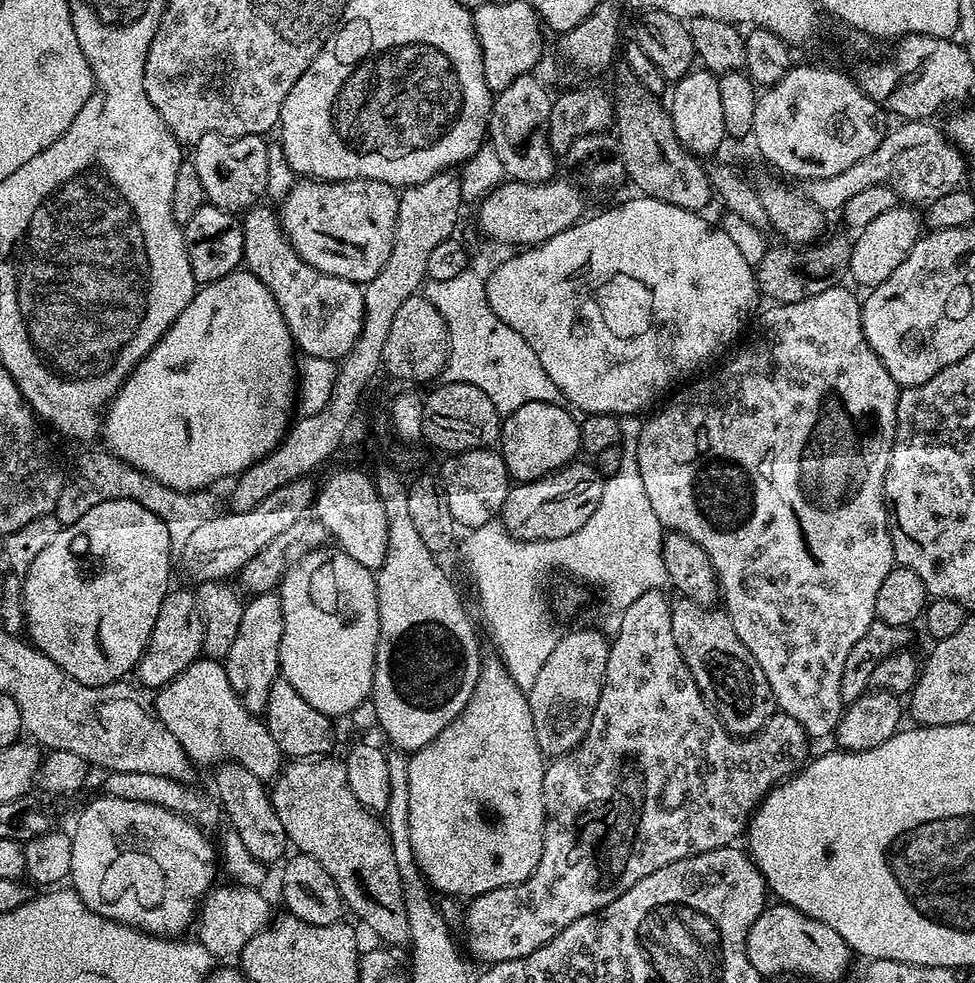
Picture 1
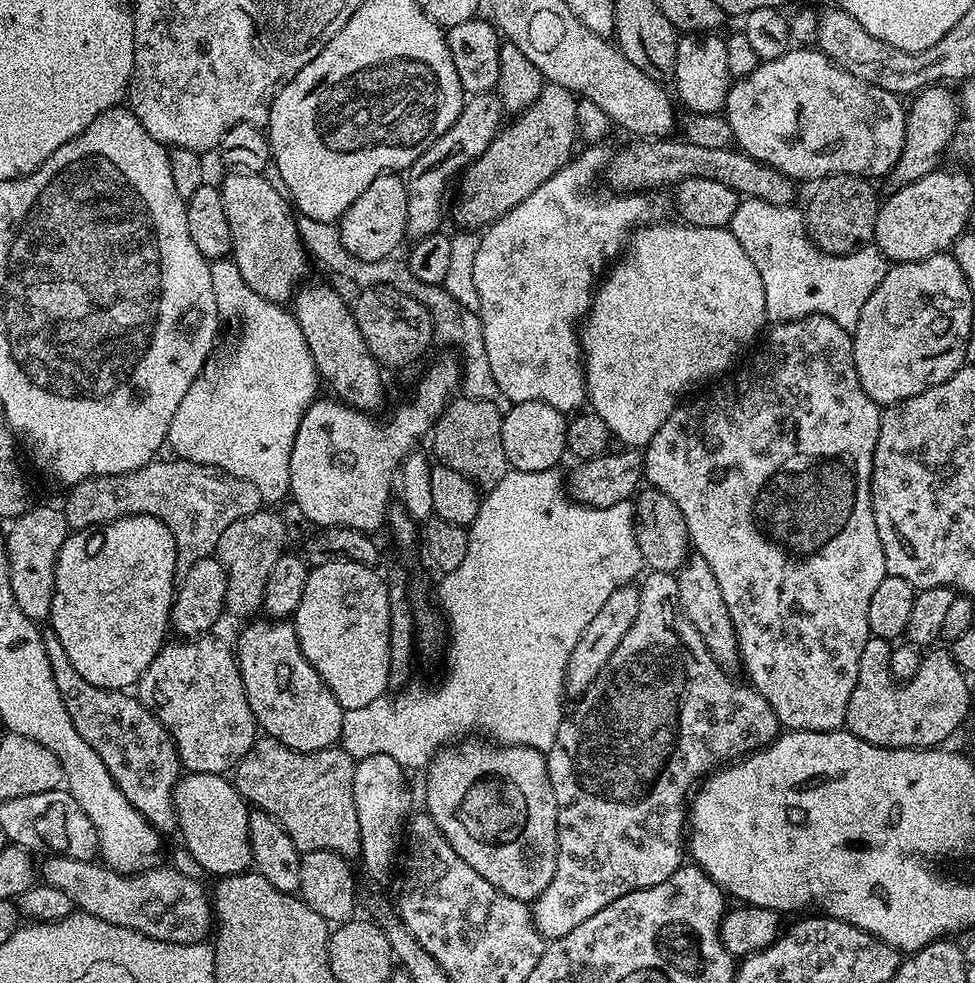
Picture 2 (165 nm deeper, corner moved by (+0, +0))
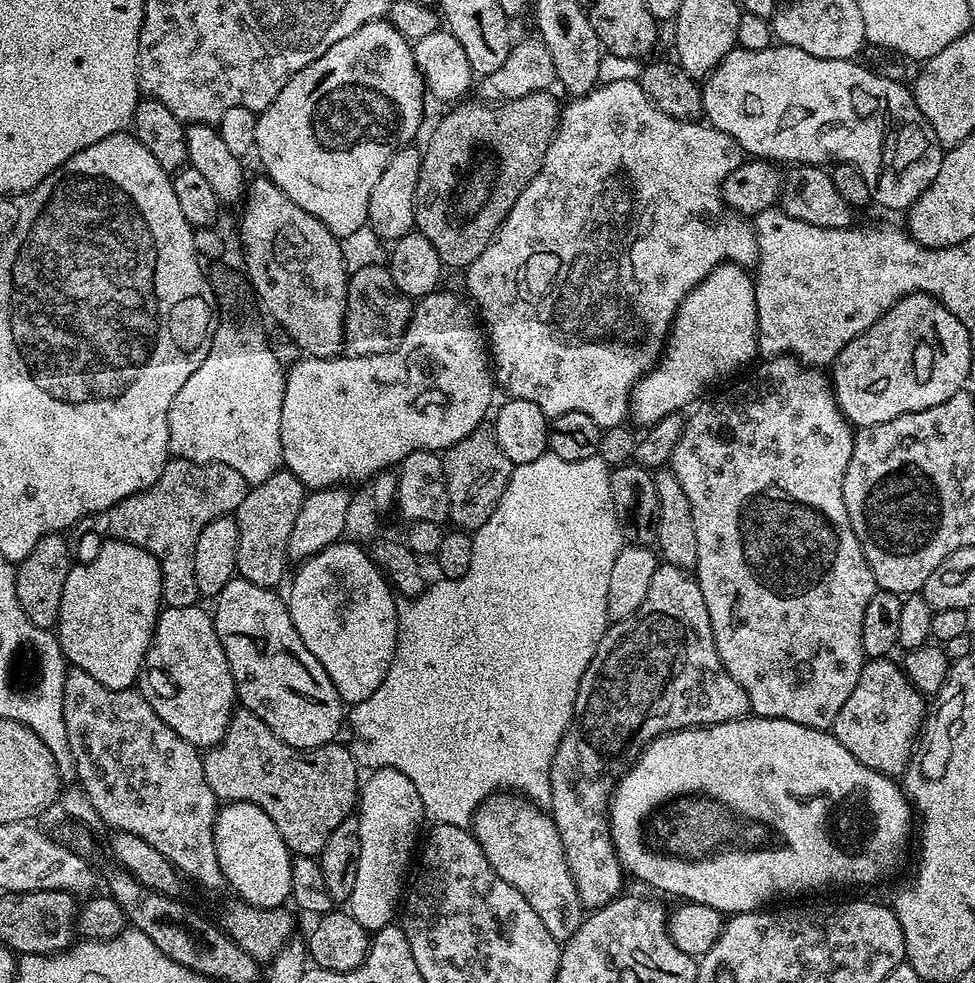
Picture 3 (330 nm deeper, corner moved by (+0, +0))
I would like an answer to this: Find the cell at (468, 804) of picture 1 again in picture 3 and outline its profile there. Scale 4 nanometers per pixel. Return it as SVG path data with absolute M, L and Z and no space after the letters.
M493 794L487 796L473 812L470 831L482 846L494 874L510 882L510 886L514 886L514 890L518 890L518 894L530 902L534 914L542 918L542 926L546 926L546 930L550 930L556 940L567 942L580 928L586 909L578 898L578 886L574 884L570 866L564 857L560 831L556 829L551 815L541 805L531 803L519 794Z

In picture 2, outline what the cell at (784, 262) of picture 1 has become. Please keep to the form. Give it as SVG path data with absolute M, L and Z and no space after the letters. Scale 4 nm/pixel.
M834 174L826 176L815 185L808 208L803 209L808 235L824 251L835 256L845 256L860 248L869 247L876 239L876 219L881 201L876 200L872 189L873 181L854 174Z

